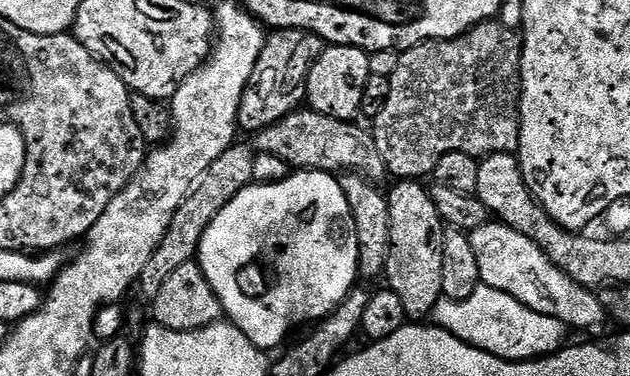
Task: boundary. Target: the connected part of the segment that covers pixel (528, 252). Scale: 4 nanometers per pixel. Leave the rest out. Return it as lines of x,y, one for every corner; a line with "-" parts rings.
488,221
470,232
470,237
482,286
501,289
501,293
517,297
521,305
529,305
529,309
537,313
557,317
557,321
566,323
571,329
595,327
599,322
604,322
605,312
598,294
590,287
577,285
573,277
557,269
557,265
553,265
543,250
525,237
525,233
517,233
517,229
498,221

